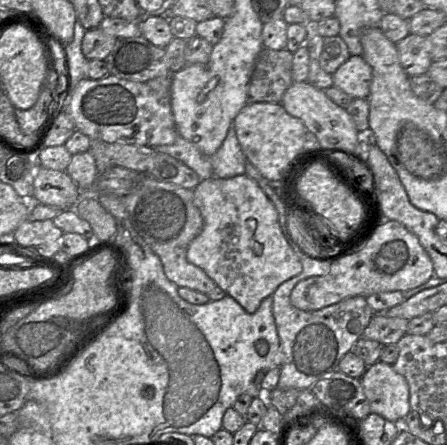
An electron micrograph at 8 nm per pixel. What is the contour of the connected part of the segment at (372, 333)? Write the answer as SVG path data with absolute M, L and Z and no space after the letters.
M374 315L365 328L362 338L377 341L383 345L396 344L407 334L408 321L399 317Z

